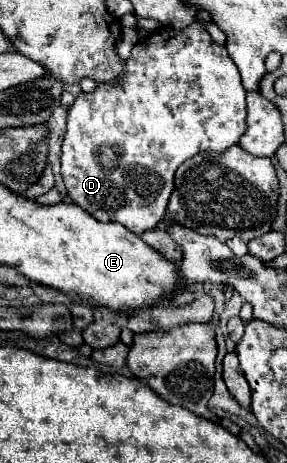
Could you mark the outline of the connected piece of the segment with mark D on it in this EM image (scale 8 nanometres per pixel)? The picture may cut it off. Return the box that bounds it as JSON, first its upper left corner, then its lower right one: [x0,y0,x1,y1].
[60,23,246,235]

